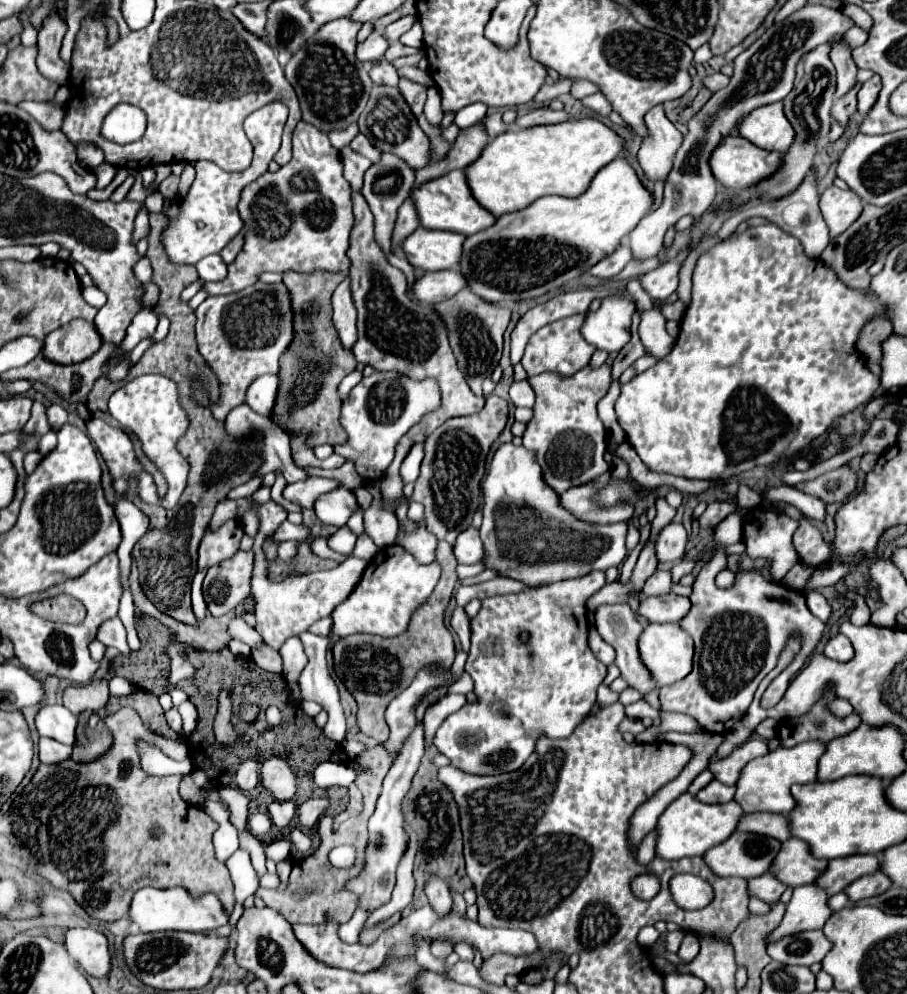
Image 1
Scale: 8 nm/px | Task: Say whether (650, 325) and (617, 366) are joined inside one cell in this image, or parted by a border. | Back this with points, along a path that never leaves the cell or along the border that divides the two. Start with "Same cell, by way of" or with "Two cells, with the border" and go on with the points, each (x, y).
Two cells, with the border (637, 310), (641, 319), (640, 327), (638, 327), (638, 333), (640, 336), (640, 341), (644, 346), (645, 356)

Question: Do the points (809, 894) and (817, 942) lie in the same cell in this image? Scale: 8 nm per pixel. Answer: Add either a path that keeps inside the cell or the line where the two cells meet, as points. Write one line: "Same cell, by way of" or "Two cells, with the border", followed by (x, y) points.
Two cells, with the border (766, 947), (768, 945), (781, 941), (782, 939), (784, 939), (784, 937), (793, 936), (793, 934), (800, 934), (802, 933), (802, 931), (823, 930)

